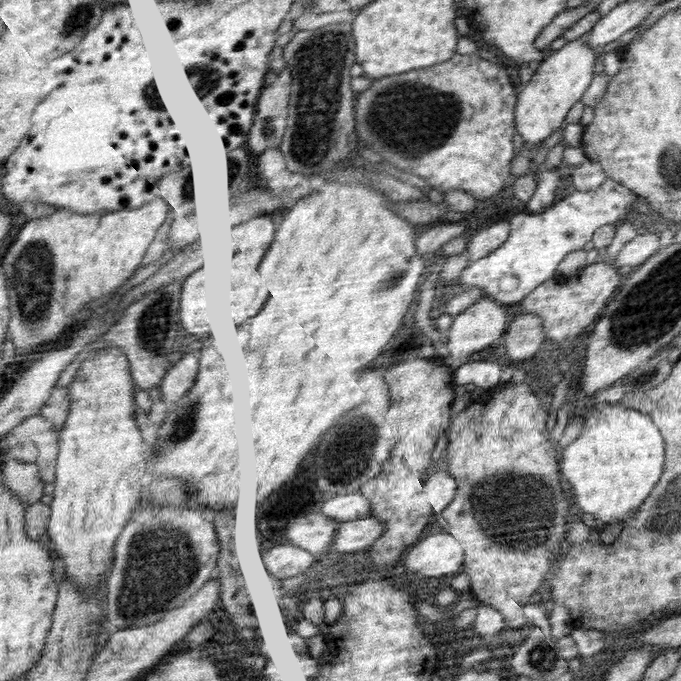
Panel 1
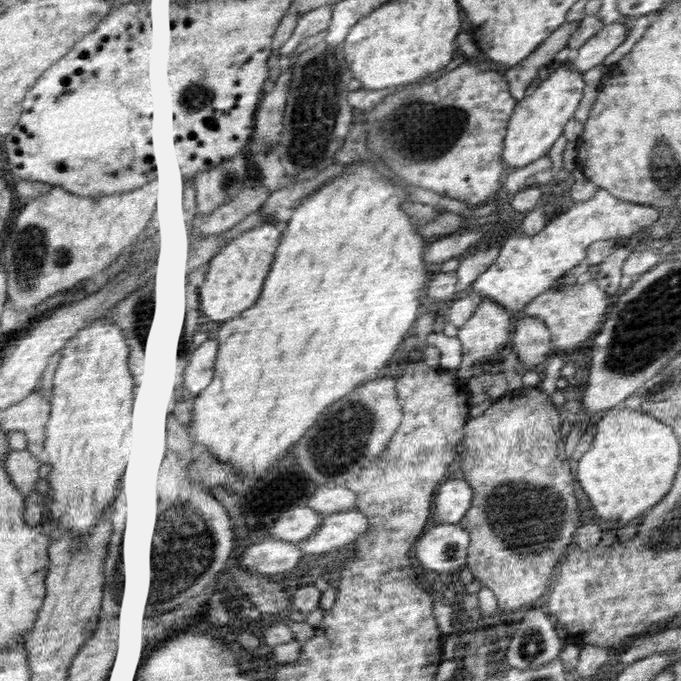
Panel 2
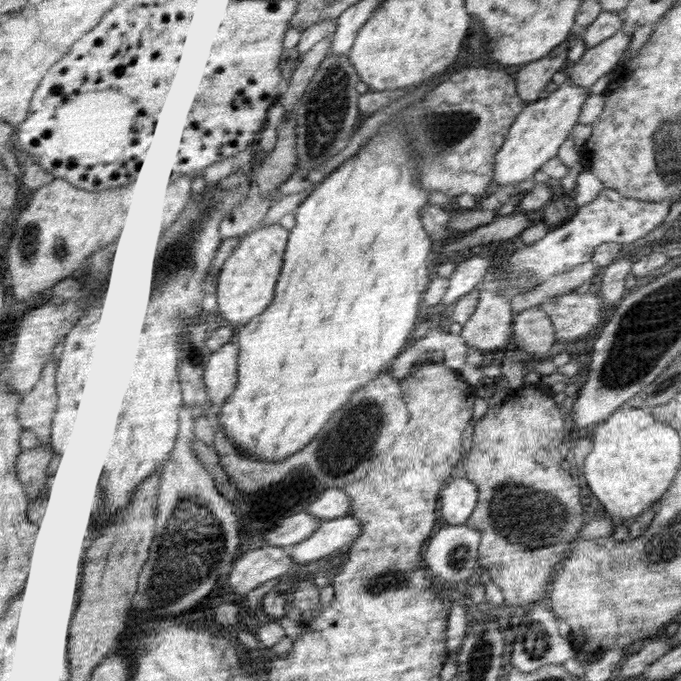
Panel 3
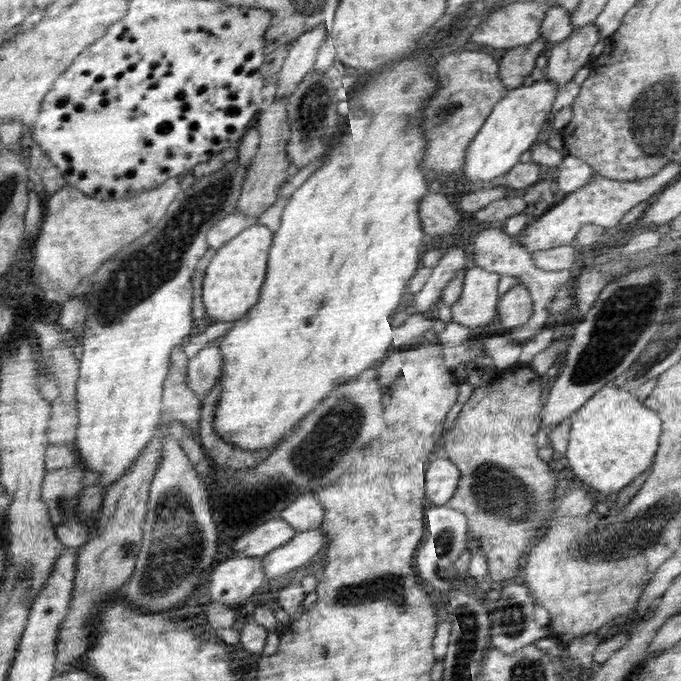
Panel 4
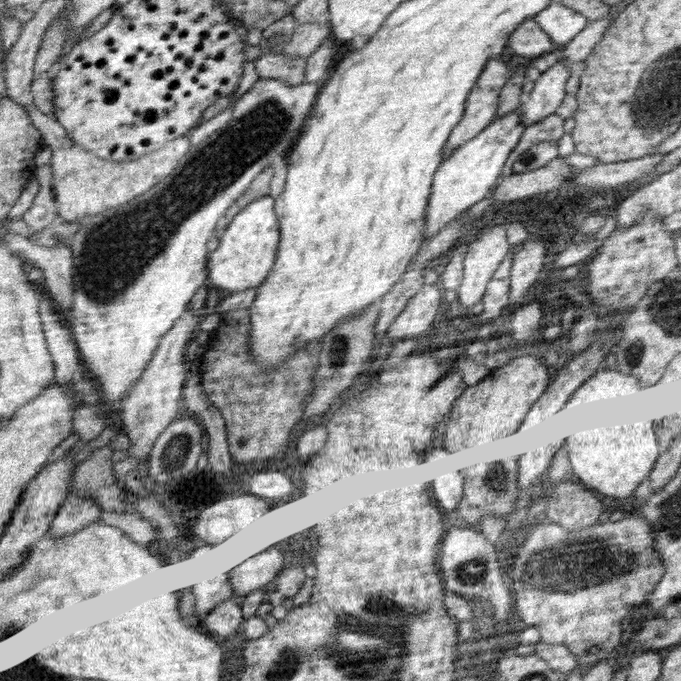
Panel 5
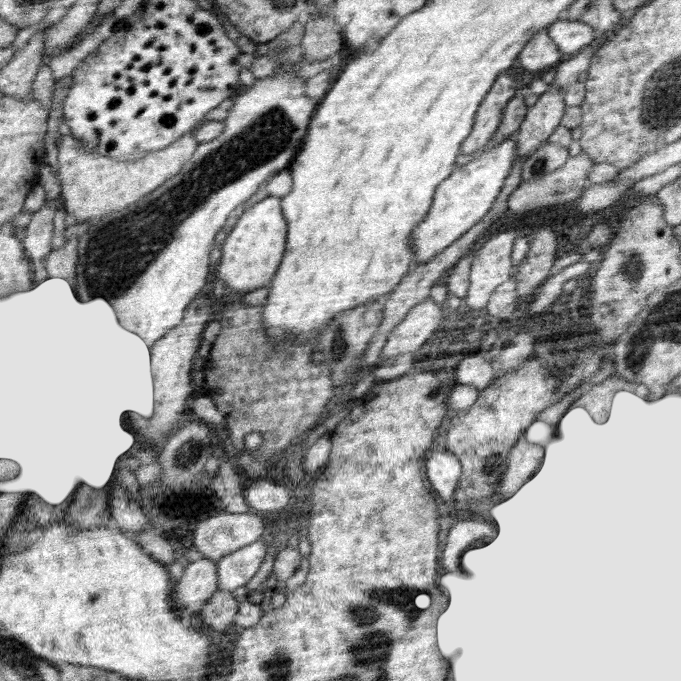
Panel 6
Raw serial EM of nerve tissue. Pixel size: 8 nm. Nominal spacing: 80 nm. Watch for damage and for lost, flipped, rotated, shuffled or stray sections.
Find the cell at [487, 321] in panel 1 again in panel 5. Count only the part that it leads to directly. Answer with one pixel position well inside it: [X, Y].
[484, 255]

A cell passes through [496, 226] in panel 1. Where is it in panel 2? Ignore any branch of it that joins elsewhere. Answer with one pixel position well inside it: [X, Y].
[470, 270]

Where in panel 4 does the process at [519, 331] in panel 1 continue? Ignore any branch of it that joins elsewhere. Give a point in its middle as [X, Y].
[516, 308]

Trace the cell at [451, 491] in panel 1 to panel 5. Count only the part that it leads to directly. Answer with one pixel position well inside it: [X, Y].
[448, 484]

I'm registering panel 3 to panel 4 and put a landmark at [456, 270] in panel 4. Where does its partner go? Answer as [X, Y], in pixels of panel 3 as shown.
[468, 285]

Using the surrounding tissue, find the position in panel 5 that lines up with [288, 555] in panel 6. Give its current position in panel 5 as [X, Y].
[292, 566]

